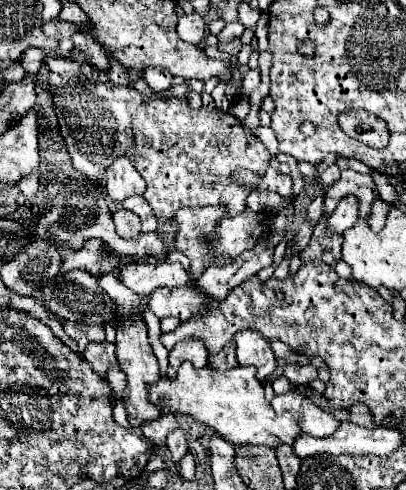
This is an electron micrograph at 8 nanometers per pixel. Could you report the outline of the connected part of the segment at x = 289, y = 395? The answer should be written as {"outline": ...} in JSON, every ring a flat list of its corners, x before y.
{"outline":[[296,390,286,392,282,396,274,396,270,404,276,414,282,414,282,412,296,414,300,418,298,420,300,430,314,438,332,436,340,426,340,422,330,412,318,408,308,396,296,392]]}

